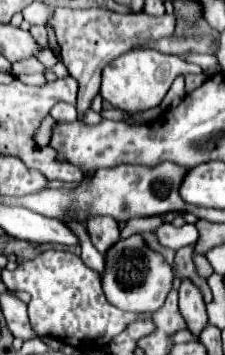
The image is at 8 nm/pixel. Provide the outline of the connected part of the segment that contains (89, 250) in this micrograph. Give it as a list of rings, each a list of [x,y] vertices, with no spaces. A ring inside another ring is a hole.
[[[67,223],[69,227],[73,227],[77,231],[77,235],[81,235],[81,259],[87,263],[87,267],[91,267],[95,273],[99,273],[99,277],[103,277],[103,269],[105,269],[105,259],[103,255],[99,255],[99,251],[95,251],[95,247],[91,245],[91,239],[85,231],[85,225],[81,223]]]

